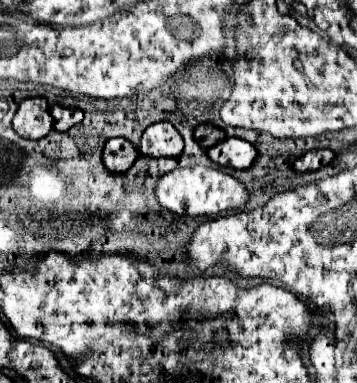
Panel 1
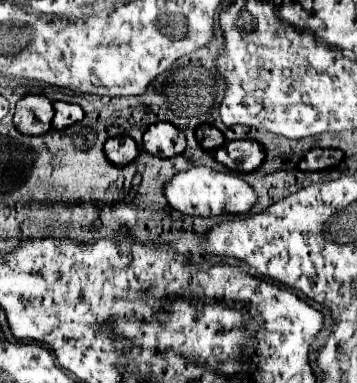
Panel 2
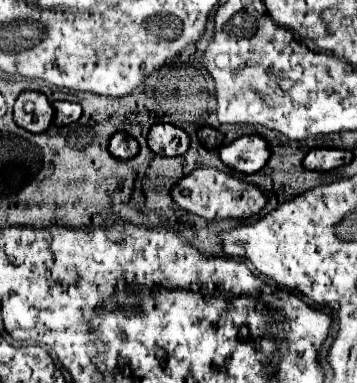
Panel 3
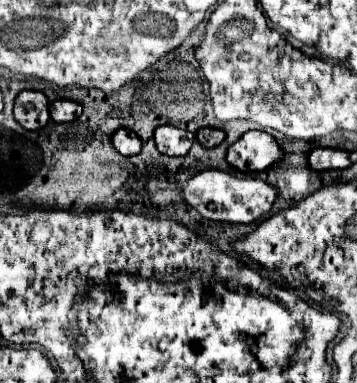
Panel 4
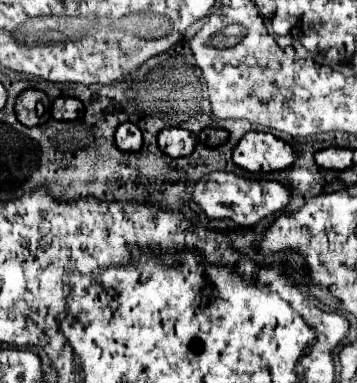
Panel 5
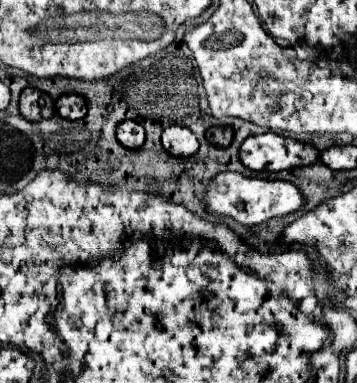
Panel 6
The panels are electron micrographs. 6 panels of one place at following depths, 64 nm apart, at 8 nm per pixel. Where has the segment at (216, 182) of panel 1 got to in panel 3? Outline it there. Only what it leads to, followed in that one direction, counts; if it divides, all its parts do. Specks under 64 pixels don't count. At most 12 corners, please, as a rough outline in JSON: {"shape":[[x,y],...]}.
{"shape":[[216,168],[172,188],[174,202],[208,220],[250,218],[266,192]]}

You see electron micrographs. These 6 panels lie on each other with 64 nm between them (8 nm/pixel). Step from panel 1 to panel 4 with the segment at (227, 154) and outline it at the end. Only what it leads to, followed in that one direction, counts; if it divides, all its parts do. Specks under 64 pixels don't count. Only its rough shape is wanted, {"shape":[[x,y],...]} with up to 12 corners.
{"shape":[[246,132],[228,148],[240,172],[262,172],[284,158],[266,132]]}

